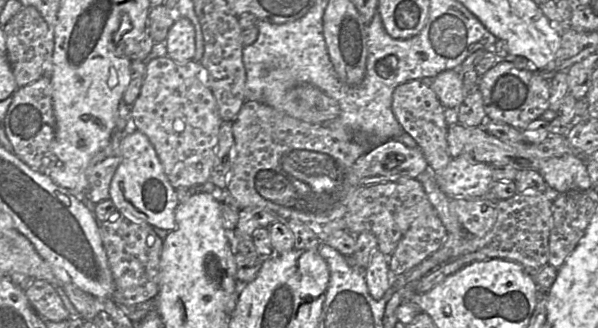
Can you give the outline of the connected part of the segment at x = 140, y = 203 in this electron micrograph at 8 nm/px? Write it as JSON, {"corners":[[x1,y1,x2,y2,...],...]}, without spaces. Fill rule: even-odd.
{"corners":[[131,128,123,135,120,148,121,162,110,183,109,199,117,211,136,221,167,231,173,230,176,227,175,210,179,200,148,137]]}

